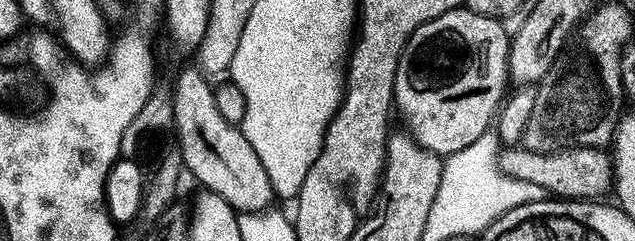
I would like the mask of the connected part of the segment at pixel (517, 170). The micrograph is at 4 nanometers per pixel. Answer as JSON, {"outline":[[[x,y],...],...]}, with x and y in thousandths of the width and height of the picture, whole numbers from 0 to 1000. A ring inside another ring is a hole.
{"outline":[[[901,606],[865,639],[824,614],[794,614],[786,627],[784,668],[791,714],[816,747],[828,747],[828,763],[847,763],[847,780],[865,809],[890,830],[939,830],[967,772],[959,627],[942,606]]]}

